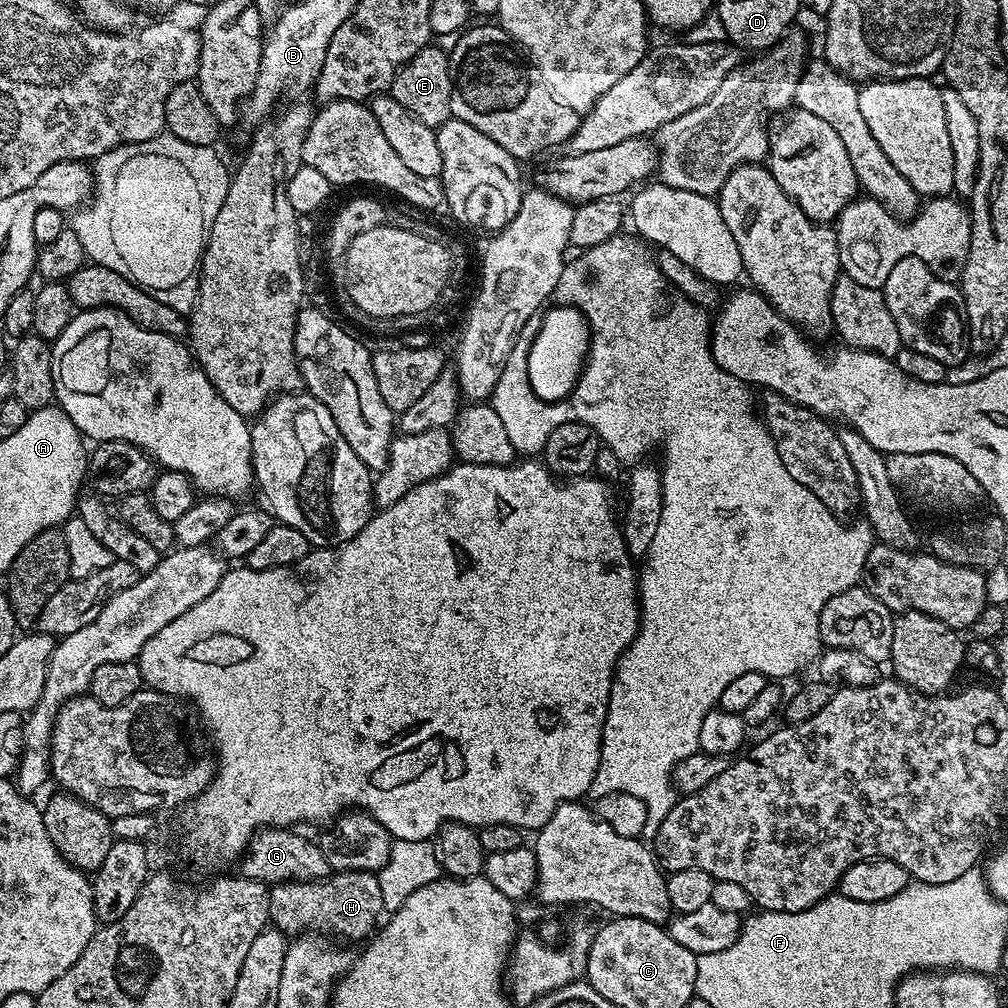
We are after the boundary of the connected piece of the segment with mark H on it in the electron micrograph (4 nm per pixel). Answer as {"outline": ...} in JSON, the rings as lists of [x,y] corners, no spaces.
{"outline":[[[333,871],[324,880],[273,884],[268,889],[268,897],[271,927],[285,934],[308,934],[315,930],[320,934],[341,936],[344,940],[364,942],[377,931],[386,912],[382,886],[378,886],[375,872]]]}

